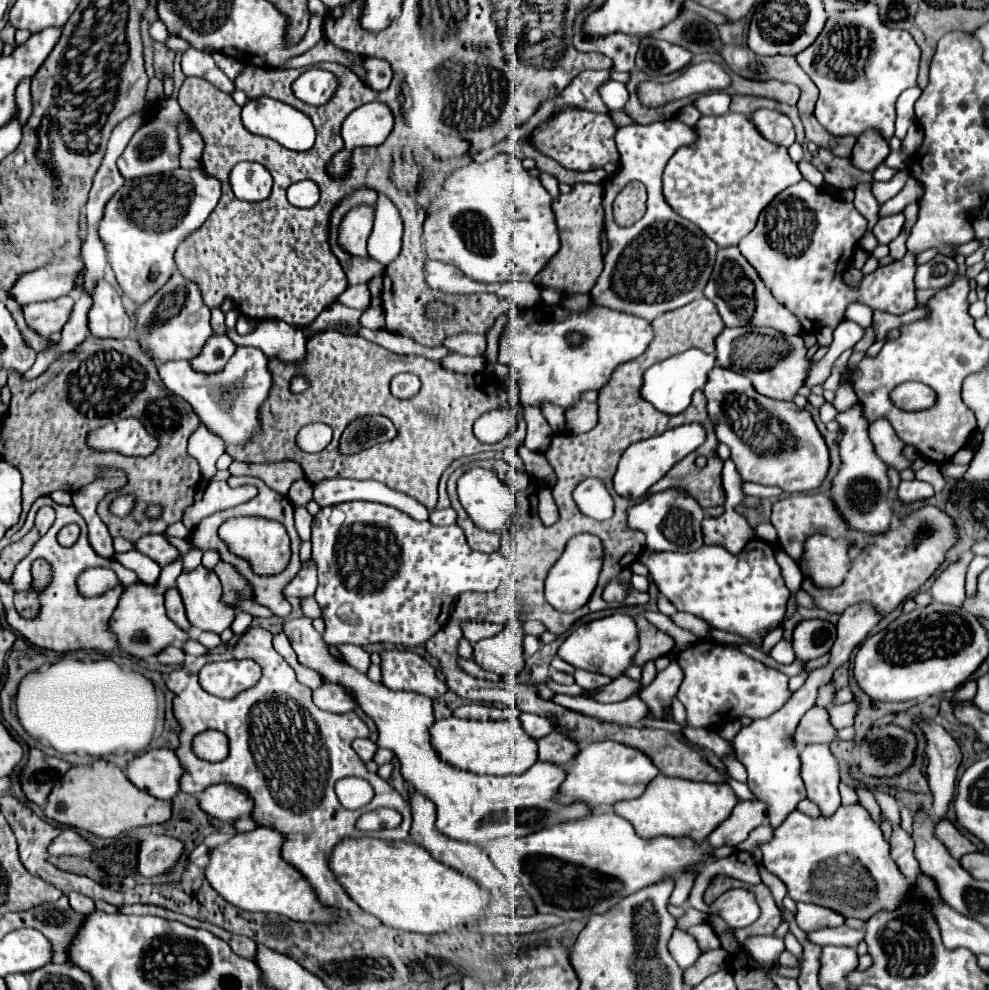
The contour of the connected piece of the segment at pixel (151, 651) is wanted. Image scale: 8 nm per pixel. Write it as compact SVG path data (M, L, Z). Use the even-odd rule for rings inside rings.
M182 558L162 570L160 582L154 590L148 588L146 584L130 584L124 588L108 626L118 640L118 646L132 658L146 660L150 656L158 656L170 644L186 644L186 640L190 640L190 634L178 628L166 616L166 608L164 608L164 592L176 584L176 578L180 576L180 572L182 572Z

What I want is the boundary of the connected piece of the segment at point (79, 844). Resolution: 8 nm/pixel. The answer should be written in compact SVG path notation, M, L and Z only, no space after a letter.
M62 830L50 844L48 844L48 854L62 856L62 854L78 854L78 856L88 856L94 848L82 840L82 836L76 830Z

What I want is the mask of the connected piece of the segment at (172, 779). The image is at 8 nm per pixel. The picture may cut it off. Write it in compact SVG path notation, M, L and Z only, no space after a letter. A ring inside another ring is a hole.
M158 748L134 756L134 760L124 768L128 780L154 798L170 800L178 792L178 776L182 766L174 756L174 750Z

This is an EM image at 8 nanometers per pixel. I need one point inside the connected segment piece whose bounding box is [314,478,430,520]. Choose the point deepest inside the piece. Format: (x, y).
(331, 492)

